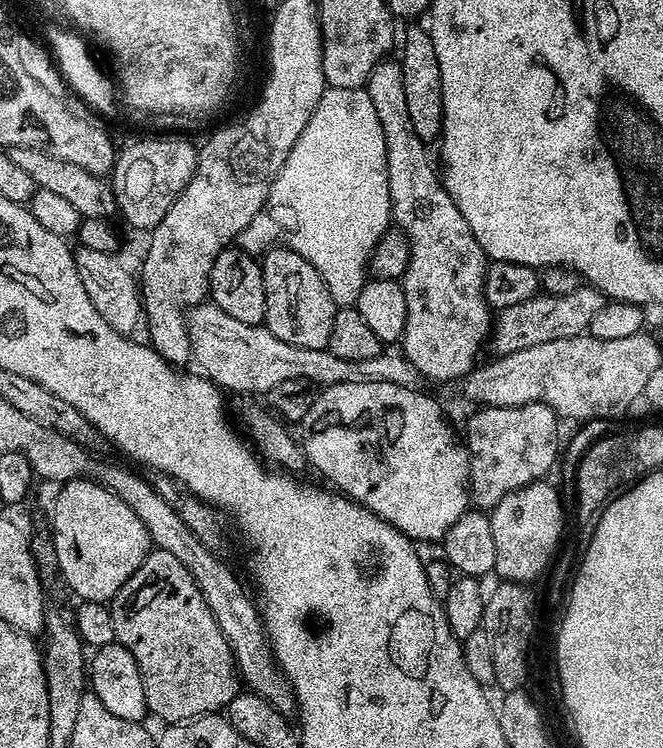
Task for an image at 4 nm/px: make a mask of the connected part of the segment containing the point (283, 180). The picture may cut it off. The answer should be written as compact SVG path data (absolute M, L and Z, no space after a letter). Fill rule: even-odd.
M328 88L310 122L306 122L306 130L302 130L298 142L294 142L290 158L286 158L278 178L274 178L263 210L253 218L250 226L246 226L246 230L240 232L238 244L245 252L253 254L267 252L270 242L302 254L310 266L319 270L333 300L352 306L369 275L368 260L374 246L389 231L392 223L386 138L374 102L370 102L370 94L364 88Z

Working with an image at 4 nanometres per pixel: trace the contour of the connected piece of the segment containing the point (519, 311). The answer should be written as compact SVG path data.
M581 286L566 294L537 294L526 302L518 302L518 306L506 306L499 309L495 317L490 333L490 348L493 348L496 356L505 356L518 350L526 350L526 346L542 346L542 342L585 335L594 314L602 310L605 302L604 293L591 286Z

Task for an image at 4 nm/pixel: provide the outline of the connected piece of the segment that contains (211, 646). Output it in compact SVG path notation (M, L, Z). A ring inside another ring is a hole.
M161 548L149 551L126 586L122 586L122 590L112 597L110 607L116 643L134 654L142 674L142 690L146 694L149 713L164 720L165 725L183 724L198 716L219 713L227 709L229 702L241 691L242 681L236 670L232 647L226 642L214 614L210 614L210 606L206 606L206 598L202 598L198 582L194 582L190 570L186 570L186 566L182 566L174 554L166 554L166 550Z

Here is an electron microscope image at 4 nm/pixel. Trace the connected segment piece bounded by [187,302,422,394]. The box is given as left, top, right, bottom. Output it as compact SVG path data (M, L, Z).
M211 302L197 304L187 317L192 360L204 367L201 368L203 375L229 393L267 394L274 386L278 386L278 382L286 382L286 378L299 376L304 380L311 380L316 386L342 382L394 382L398 386L416 388L422 380L418 370L410 366L400 350L382 350L374 358L347 360L322 348L306 350L290 346L290 342L282 342L282 338L275 336L267 326L238 322L238 318L230 318L226 310Z

